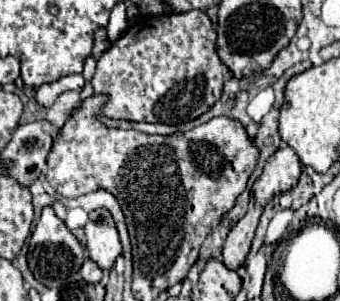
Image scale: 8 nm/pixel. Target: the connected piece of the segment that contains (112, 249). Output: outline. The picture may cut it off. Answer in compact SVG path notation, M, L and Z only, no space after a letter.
M93 210L89 214L89 222L85 224L87 236L87 252L93 262L99 264L103 272L109 272L121 254L119 234L109 210Z

